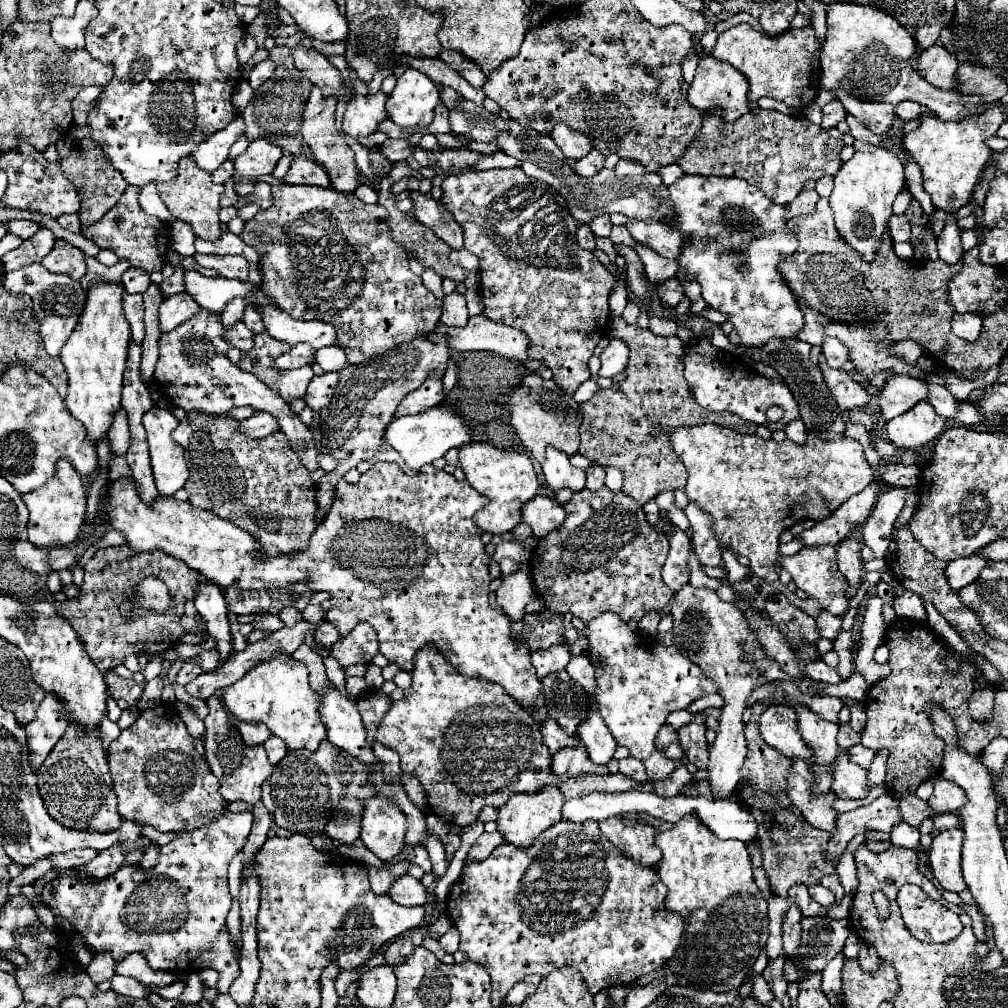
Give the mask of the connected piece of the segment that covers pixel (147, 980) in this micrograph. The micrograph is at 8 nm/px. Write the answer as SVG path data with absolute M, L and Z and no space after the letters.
M129 954L123 962L117 962L115 972L121 976L131 976L143 984L155 984L155 986L169 986L177 980L175 974L169 974L165 970L153 970L147 964L145 956L141 954Z

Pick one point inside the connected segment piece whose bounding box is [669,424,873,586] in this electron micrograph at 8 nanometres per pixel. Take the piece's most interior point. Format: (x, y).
(754, 489)

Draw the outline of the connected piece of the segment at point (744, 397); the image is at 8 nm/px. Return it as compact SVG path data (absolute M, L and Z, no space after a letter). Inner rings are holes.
M699 338L697 342L689 344L685 348L683 364L685 364L685 378L689 382L689 388L697 400L697 404L701 408L713 410L713 412L733 412L743 420L749 420L749 422L769 428L771 432L785 430L785 426L789 422L799 418L799 408L797 408L793 394L789 392L789 388L783 384L781 378L763 376L745 362L747 360L741 360L741 356L733 356L731 352L717 350L705 338ZM773 404L785 408L785 416L779 422L769 422L765 418L767 408Z

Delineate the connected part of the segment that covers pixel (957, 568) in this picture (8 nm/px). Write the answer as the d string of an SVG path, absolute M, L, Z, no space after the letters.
M973 554L969 558L957 558L957 560L951 560L947 564L947 570L945 570L945 576L949 580L949 586L959 592L961 588L965 588L967 584L975 582L979 572L983 570L983 566L987 566L989 562L985 558L981 558L979 554Z

